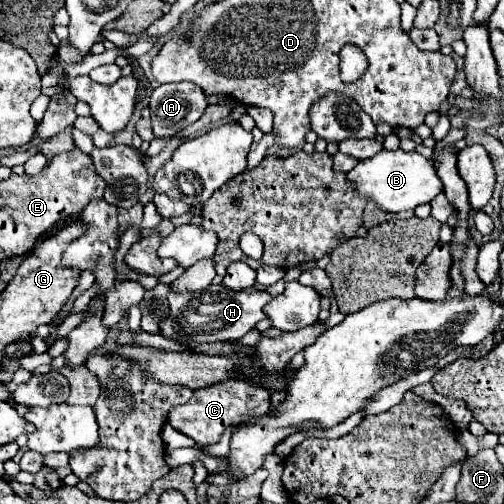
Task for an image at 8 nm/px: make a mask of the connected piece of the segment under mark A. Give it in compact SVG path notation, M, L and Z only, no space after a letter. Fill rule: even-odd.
M161 84L151 92L151 128L155 138L173 138L177 132L201 118L207 108L203 90L197 84Z

